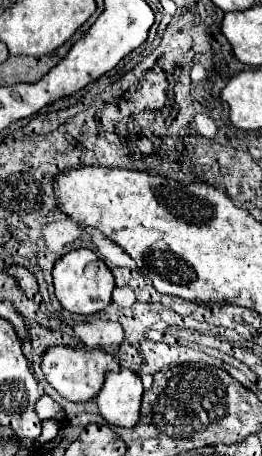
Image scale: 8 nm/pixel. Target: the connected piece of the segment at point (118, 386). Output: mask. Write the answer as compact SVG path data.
M121 369L119 373L107 373L105 385L95 397L101 417L109 425L135 427L139 421L143 385L137 373Z

